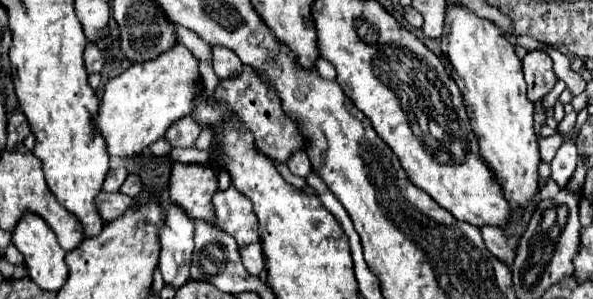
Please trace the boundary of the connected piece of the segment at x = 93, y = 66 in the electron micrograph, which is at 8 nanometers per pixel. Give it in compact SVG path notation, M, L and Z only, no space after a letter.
M89 43L87 47L85 47L85 69L87 69L87 75L93 75L93 73L101 73L101 69L103 69L103 65L105 65L105 57L103 57L103 53L93 45L93 43Z

